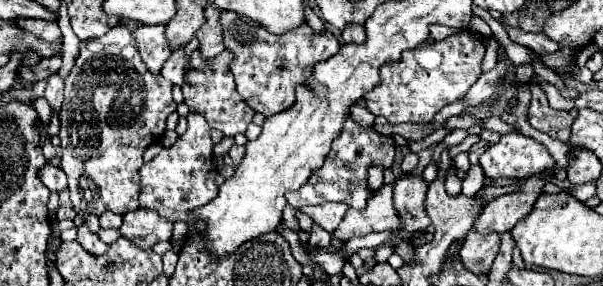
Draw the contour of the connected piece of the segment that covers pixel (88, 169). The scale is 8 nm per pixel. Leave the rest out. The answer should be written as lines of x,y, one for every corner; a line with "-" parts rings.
114,26
102,38
84,40
80,44
80,56
76,58
76,64
66,78
64,104
60,110
62,126
58,132
62,148
60,168
68,176
68,190
74,210
94,216
110,210
124,216
126,212
138,208
138,168
144,164
142,154
150,144
162,138
166,130
166,118
176,112
176,106
178,104
172,98
172,82
144,68
136,48
136,40
126,26

